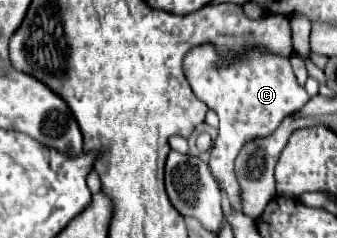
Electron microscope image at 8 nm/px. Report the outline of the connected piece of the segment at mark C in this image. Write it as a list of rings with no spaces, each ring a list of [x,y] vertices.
[[[198,45],[186,53],[184,73],[194,95],[220,117],[220,135],[212,147],[210,169],[220,185],[228,191],[232,207],[240,211],[240,187],[234,175],[236,155],[248,141],[274,133],[286,115],[300,111],[308,103],[310,95],[298,85],[288,57],[270,55],[266,49],[254,47],[226,67],[220,67],[218,63],[220,55],[214,45]]]

